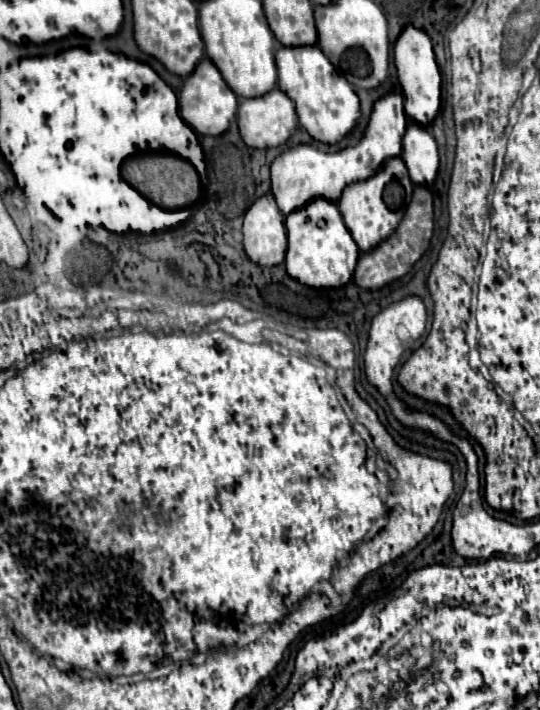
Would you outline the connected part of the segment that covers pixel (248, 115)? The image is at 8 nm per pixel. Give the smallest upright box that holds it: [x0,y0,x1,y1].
[237,88,297,148]

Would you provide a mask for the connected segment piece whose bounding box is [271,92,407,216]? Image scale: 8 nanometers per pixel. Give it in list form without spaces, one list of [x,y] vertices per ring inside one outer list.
[[[389,92],[373,104],[365,136],[355,146],[347,146],[339,152],[323,152],[309,144],[297,144],[281,152],[271,164],[271,192],[279,204],[279,210],[287,216],[315,198],[335,202],[347,184],[373,176],[385,160],[401,154],[401,138],[405,128],[407,118],[403,110],[403,98],[399,92]]]

